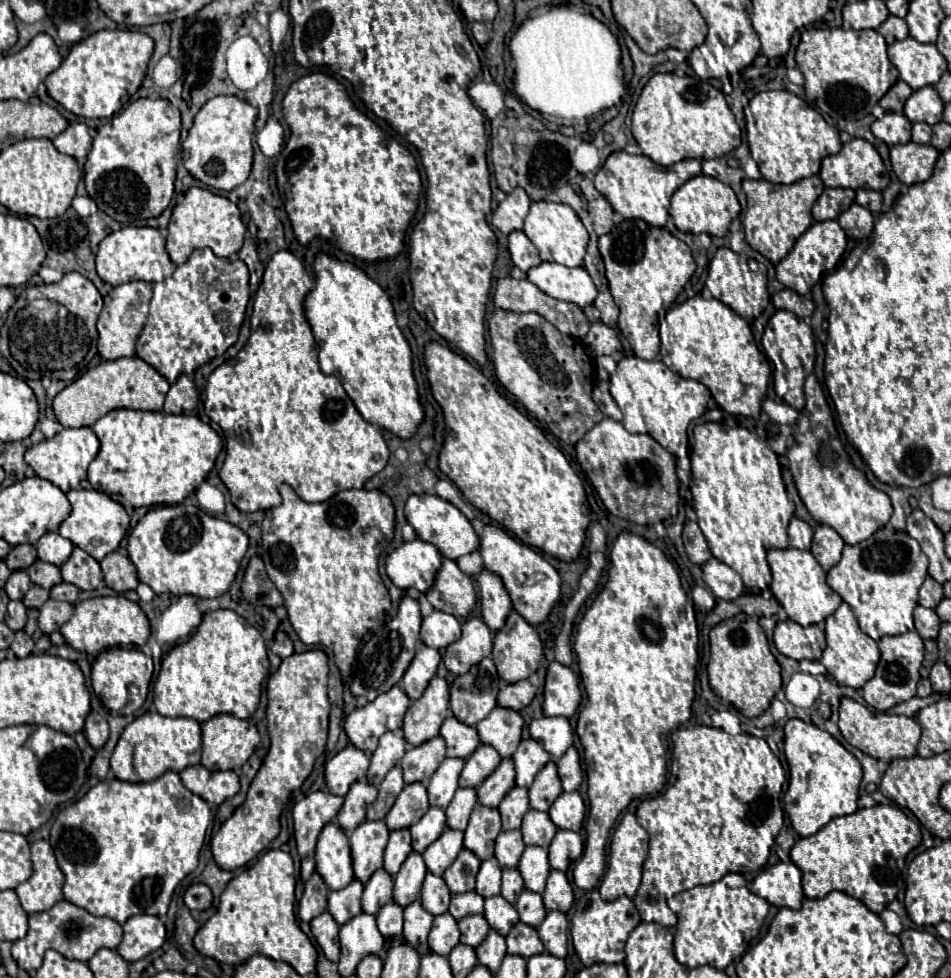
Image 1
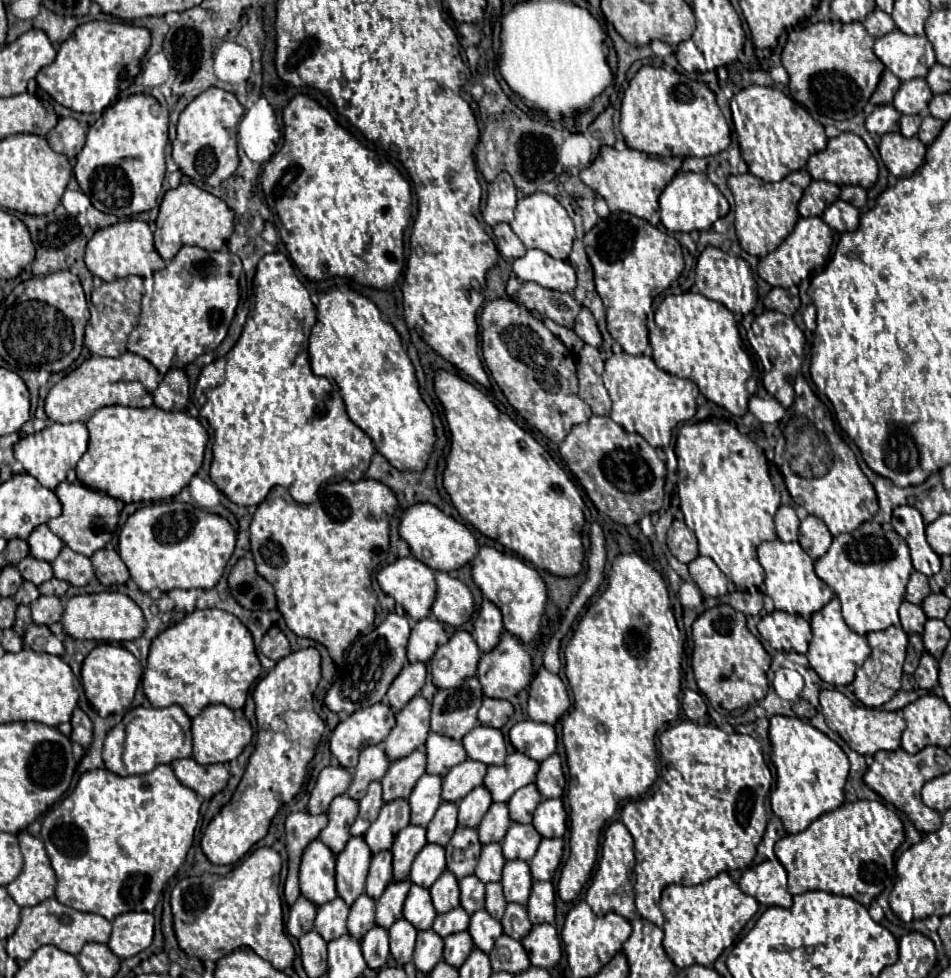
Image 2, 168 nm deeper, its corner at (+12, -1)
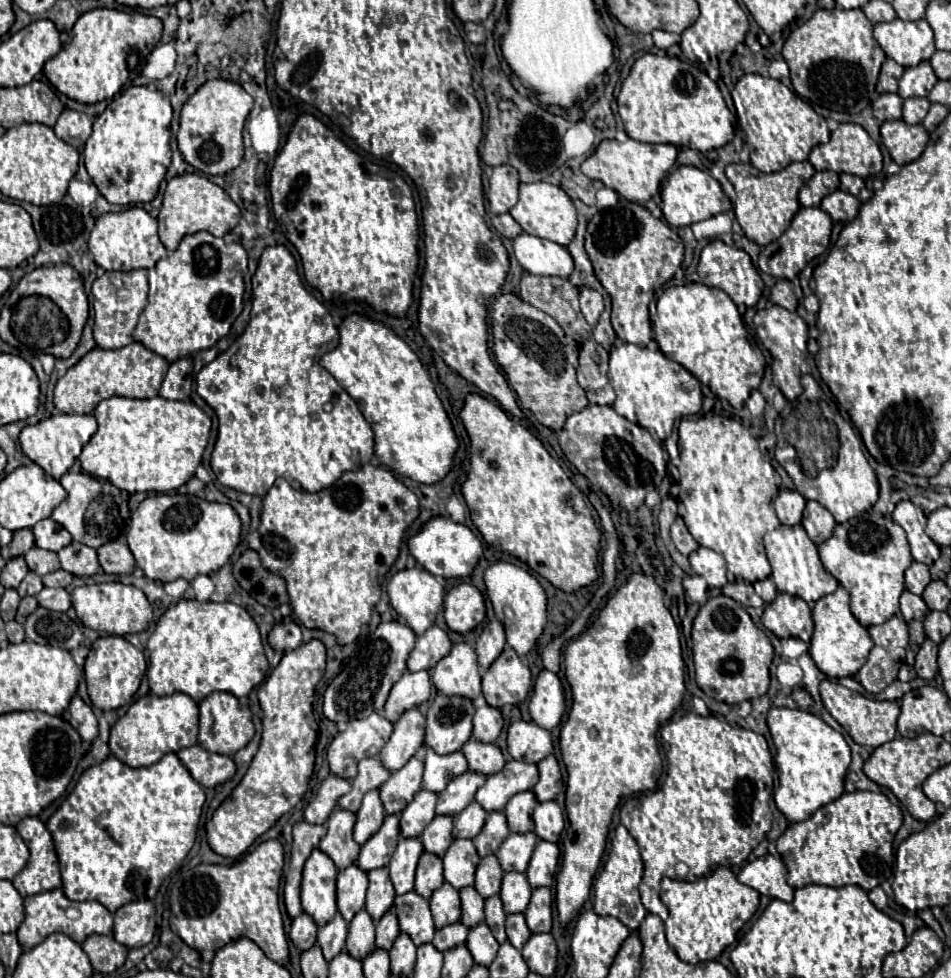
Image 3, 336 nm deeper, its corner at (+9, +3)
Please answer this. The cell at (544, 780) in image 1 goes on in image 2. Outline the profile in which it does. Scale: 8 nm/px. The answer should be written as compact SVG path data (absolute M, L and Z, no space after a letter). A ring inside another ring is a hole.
M524 785L524 789L518 789L510 801L508 801L508 809L510 809L510 817L512 821L518 823L530 823L532 821L532 813L536 809L536 805L542 801L540 791L536 789L536 785Z

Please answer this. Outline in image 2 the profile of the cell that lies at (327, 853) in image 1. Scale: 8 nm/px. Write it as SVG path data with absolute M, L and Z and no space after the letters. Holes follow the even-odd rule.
M314 839L302 855L300 865L300 891L314 905L332 901L336 893L334 881L336 855L320 839Z

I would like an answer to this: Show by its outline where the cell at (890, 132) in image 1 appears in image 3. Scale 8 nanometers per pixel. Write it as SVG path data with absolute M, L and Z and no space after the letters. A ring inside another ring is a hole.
M883 93L873 103L873 115L879 123L901 119L901 109L903 109L903 99L897 93Z

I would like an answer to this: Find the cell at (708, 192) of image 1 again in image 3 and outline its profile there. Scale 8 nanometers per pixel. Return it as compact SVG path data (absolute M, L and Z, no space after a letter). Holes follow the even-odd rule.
M677 167L667 183L661 189L661 211L667 219L669 225L673 227L685 227L703 219L709 219L717 213L725 213L731 209L731 201L729 197L723 193L721 185L705 171L697 169L697 167Z

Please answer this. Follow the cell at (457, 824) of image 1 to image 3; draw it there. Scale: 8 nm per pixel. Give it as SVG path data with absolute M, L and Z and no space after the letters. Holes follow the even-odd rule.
M439 815L435 817L423 831L421 835L421 843L423 843L423 849L427 853L435 853L439 857L443 857L443 853L449 849L453 837L451 837L451 831L453 831L453 819L447 817L447 815Z

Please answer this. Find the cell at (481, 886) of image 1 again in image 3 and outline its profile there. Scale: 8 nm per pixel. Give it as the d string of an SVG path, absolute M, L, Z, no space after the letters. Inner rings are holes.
M465 887L461 891L461 923L467 925L467 929L479 925L483 917L483 897L477 893L475 887Z

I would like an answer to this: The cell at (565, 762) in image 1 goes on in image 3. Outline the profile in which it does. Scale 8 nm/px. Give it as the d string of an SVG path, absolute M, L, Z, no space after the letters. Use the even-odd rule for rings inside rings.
M547 755L543 761L539 761L537 769L539 769L539 781L533 787L535 799L541 801L541 803L555 799L555 795L563 787L561 769L559 769L559 763L557 763L555 755Z

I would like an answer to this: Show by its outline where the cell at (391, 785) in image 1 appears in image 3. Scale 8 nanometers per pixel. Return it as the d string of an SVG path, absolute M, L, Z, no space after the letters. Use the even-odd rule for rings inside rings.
M377 789L369 791L363 797L361 809L357 811L357 823L353 829L353 839L359 845L363 845L371 835L375 835L379 831L379 827L383 825L383 819L385 819L385 809L383 809L383 803L379 799L379 793L377 793Z

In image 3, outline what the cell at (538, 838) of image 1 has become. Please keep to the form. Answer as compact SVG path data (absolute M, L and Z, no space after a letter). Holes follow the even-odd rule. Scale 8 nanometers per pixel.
M523 833L523 835L509 835L499 851L495 853L499 863L501 863L501 869L505 873L509 871L517 871L517 873L525 873L527 871L527 865L529 865L529 859L533 855L533 849L535 849L535 843L537 843L537 837L535 833Z

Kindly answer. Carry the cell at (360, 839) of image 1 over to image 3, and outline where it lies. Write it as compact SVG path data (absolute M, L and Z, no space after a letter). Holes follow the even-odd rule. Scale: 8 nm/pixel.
M351 865L337 875L337 911L345 921L351 921L355 913L365 909L367 873L357 865Z

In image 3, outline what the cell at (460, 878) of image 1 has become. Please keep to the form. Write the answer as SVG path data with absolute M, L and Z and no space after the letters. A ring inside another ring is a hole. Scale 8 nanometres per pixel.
M443 883L429 899L429 907L433 913L435 929L443 929L443 925L451 925L461 917L461 901L459 891L449 883Z

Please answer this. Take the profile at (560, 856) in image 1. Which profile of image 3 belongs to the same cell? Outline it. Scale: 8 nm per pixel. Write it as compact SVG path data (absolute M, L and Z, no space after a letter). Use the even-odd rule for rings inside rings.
M537 841L535 851L529 861L529 869L525 873L529 885L537 887L551 887L559 863L559 847L549 841Z

